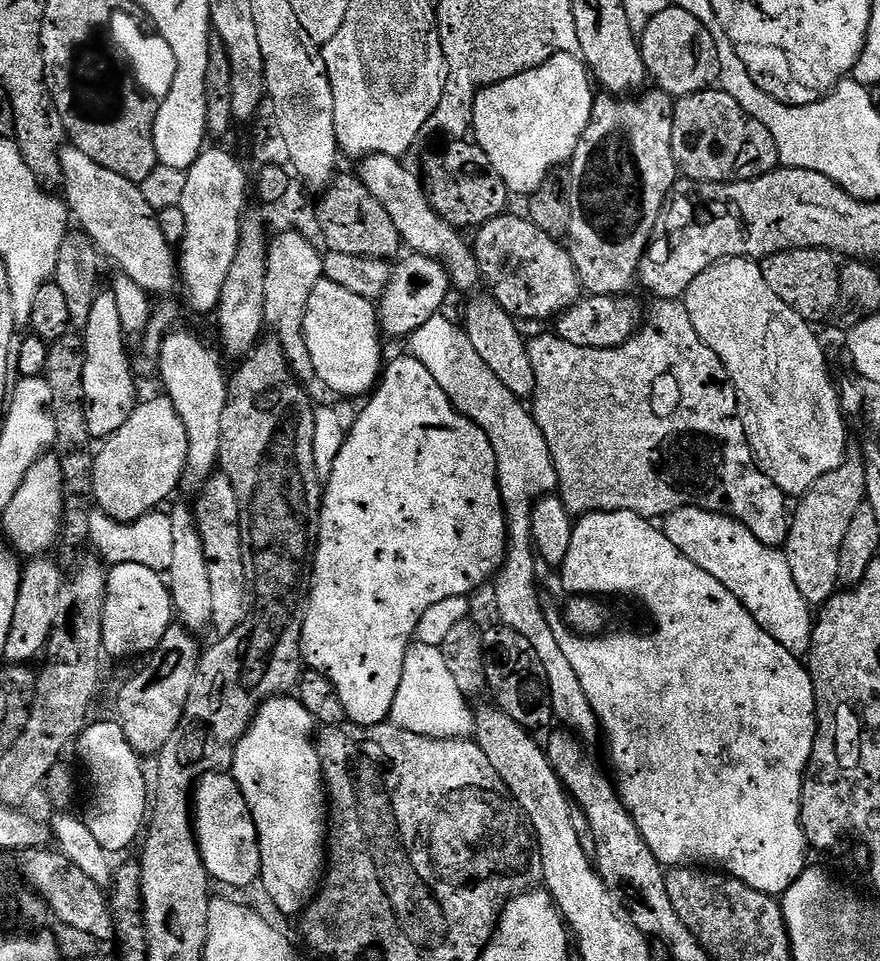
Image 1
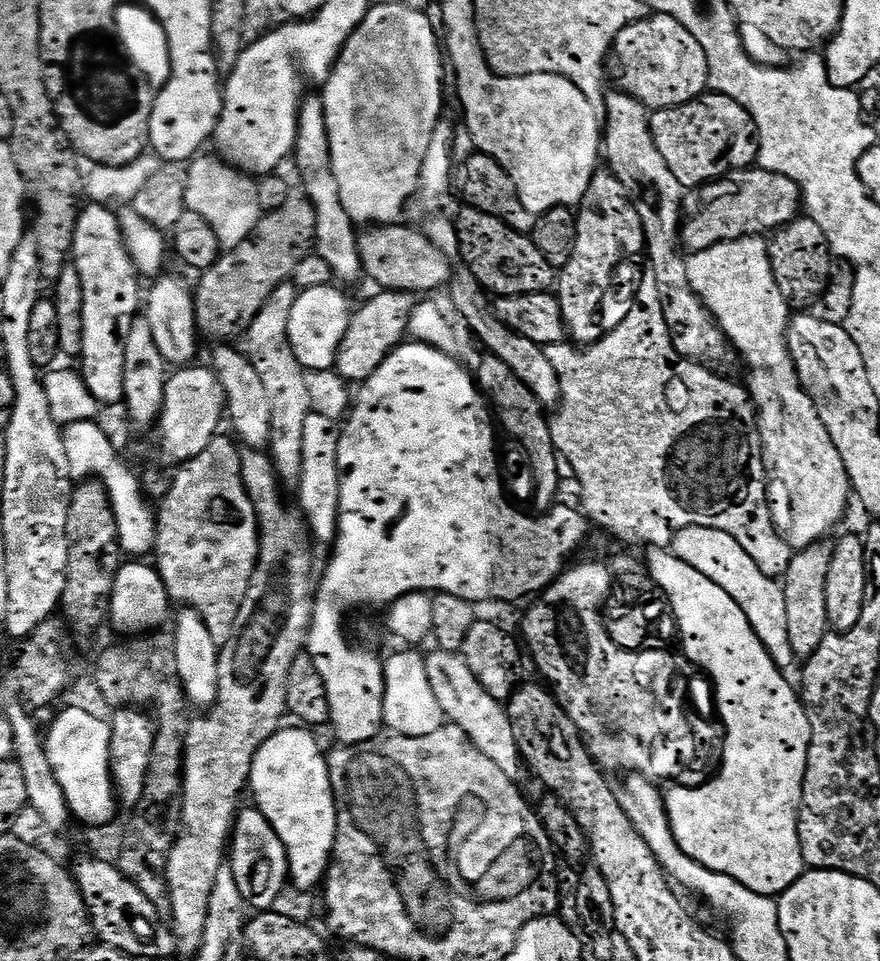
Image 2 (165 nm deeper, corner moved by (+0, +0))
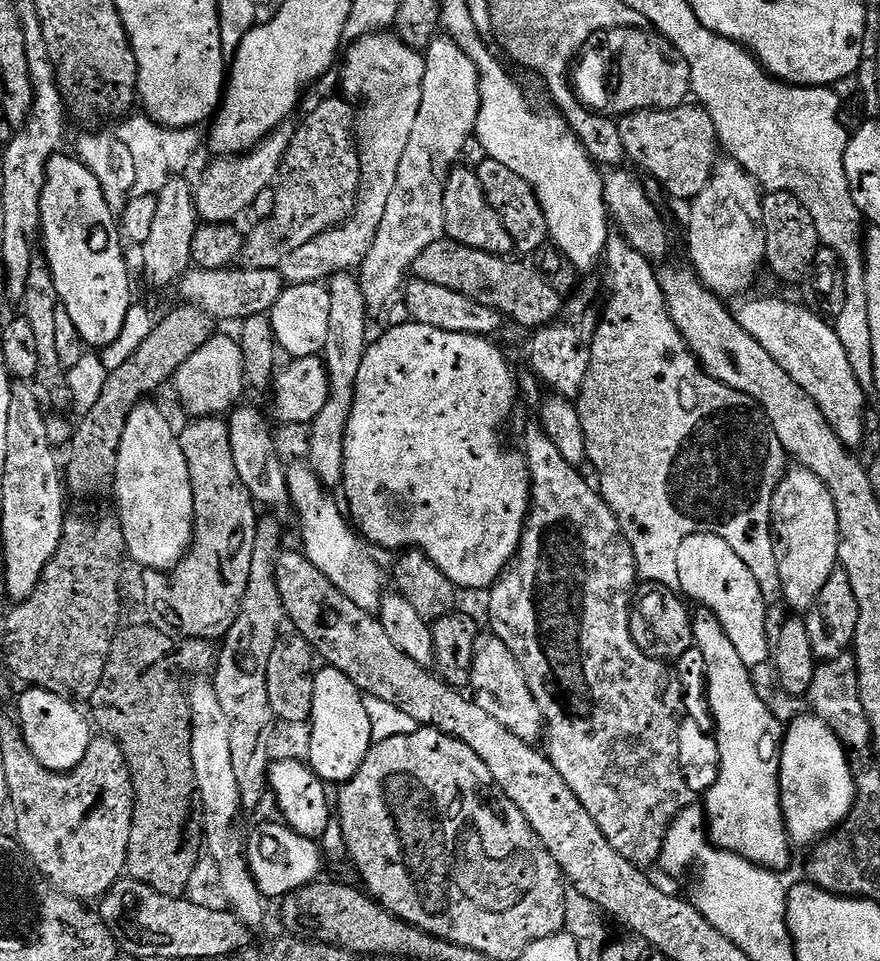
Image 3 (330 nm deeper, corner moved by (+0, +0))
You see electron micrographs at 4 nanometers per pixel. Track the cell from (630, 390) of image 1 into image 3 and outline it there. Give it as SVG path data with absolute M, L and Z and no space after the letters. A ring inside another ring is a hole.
M623 250L623 251L624 251L624 252L616 252L616 253L614 253L614 254L613 254L613 256L612 256L612 308L608 308L608 309L606 309L606 310L605 310L605 312L604 312L604 324L600 324L600 325L598 325L598 326L597 326L597 325L595 325L595 328L594 328L594 354L593 354L593 355L592 355L592 357L591 357L591 358L590 358L590 370L589 370L589 371L588 371L588 382L587 382L587 385L586 385L586 386L585 386L585 387L584 387L584 388L583 388L583 389L582 389L582 390L581 390L581 392L580 392L580 394L579 394L579 397L578 397L578 407L579 407L579 409L580 409L580 421L581 421L581 422L582 422L582 434L586 434L586 435L587 435L587 436L588 436L588 459L587 459L587 463L588 463L588 464L589 464L589 465L591 465L591 464L593 464L593 466L594 466L594 467L596 467L596 472L597 472L597 474L598 474L598 475L600 475L600 476L604 476L604 488L603 488L603 487L602 487L602 495L603 495L603 497L604 497L604 500L605 500L605 501L606 501L606 502L607 502L607 503L608 503L608 505L610 505L610 506L611 506L611 507L612 507L612 513L613 513L613 514L615 514L615 515L616 515L616 516L618 516L618 517L620 517L620 531L621 531L621 532L623 532L623 533L625 533L625 534L626 534L626 535L627 535L627 537L628 537L628 541L629 541L629 542L630 542L630 546L631 546L631 547L632 547L632 548L633 548L633 550L634 550L634 551L635 551L635 554L636 554L636 570L637 570L637 573L640 573L640 574L642 574L642 576L643 576L643 579L644 579L644 576L645 576L645 578L646 578L646 579L648 579L648 582L658 582L658 584L659 584L659 587L662 587L662 588L671 588L671 589L675 589L675 588L676 588L676 587L677 587L677 584L678 584L678 581L677 581L677 579L676 579L676 548L677 548L677 547L678 547L678 546L682 546L682 542L683 542L683 541L684 541L684 540L685 540L685 539L686 539L686 538L690 538L690 537L691 537L691 536L692 536L692 534L693 534L693 532L715 532L715 533L716 533L716 536L717 536L717 537L718 537L718 538L722 538L722 539L723 539L723 540L725 540L725 542L726 542L726 543L728 543L728 545L729 545L729 546L730 546L730 550L734 550L734 554L738 554L738 558L742 558L742 562L746 562L746 570L750 570L750 574L754 574L754 582L758 582L758 590L762 590L762 598L763 598L763 599L764 599L764 601L765 601L765 602L767 602L767 604L769 604L769 605L770 605L770 606L776 606L776 603L777 603L777 604L778 604L778 605L779 605L779 604L780 604L780 603L781 603L781 601L783 601L783 599L784 599L784 595L783 595L783 594L782 594L782 577L780 577L780 576L779 576L779 575L778 575L778 558L777 558L777 557L776 557L776 537L775 537L775 535L774 535L774 533L773 533L773 530L772 530L772 499L773 499L773 498L774 498L774 494L775 494L775 493L776 493L776 488L777 488L777 486L778 486L778 485L779 485L779 484L780 484L780 480L781 480L781 479L782 479L782 477L783 477L783 476L784 476L784 473L785 473L785 471L786 471L786 464L783 464L783 462L782 462L782 461L780 461L780 460L776 460L776 459L778 459L778 458L779 458L779 456L782 456L782 449L781 449L781 446L780 446L780 443L779 443L779 442L778 442L778 438L777 438L777 437L776 437L776 436L773 436L773 434L772 434L772 423L770 423L770 422L769 422L769 421L768 421L768 420L766 420L766 419L764 419L764 412L763 412L763 410L761 410L761 408L760 408L760 405L759 405L759 404L757 404L757 403L756 403L756 401L754 401L754 400L752 400L752 399L750 399L750 397L748 397L748 396L741 396L741 394L740 394L740 392L739 392L739 391L738 391L738 390L734 390L734 389L733 389L733 388L726 388L726 387L725 387L725 386L724 386L724 384L723 384L723 383L722 383L722 382L718 382L718 381L717 381L717 380L713 380L713 379L711 379L711 378L710 378L710 377L709 377L709 375L708 375L708 373L707 373L707 372L705 372L705 371L703 371L703 370L702 370L702 369L701 369L701 367L700 367L700 365L699 365L699 364L697 364L697 363L695 363L695 362L694 362L694 357L693 357L693 355L692 355L692 351L690 351L690 349L688 349L688 348L687 348L687 347L686 347L686 345L685 345L685 343L684 343L684 341L683 341L683 340L681 340L681 339L679 339L679 338L678 338L678 333L677 333L677 330L676 330L676 326L675 326L675 324L673 324L673 323L671 323L671 322L670 322L670 321L669 321L669 319L668 319L668 307L667 307L667 306L666 306L666 298L665 298L665 297L664 297L664 295L662 295L662 294L661 294L661 293L660 293L660 278L659 278L659 275L656 275L656 274L654 274L654 272L651 272L651 270L650 270L650 269L648 269L648 268L644 268L644 267L648 267L648 266L646 266L646 264L645 264L645 261L644 261L644 260L643 260L643 259L640 259L640 258L638 258L638 257L637 257L637 255L636 255L636 253L635 253L635 252L633 252L633 251L631 251L631 250ZM764 460L776 460L776 461L774 461L774 462L773 462L773 464L772 464L772 468L768 468L768 469L766 469L766 470L765 470L765 472L764 472Z

